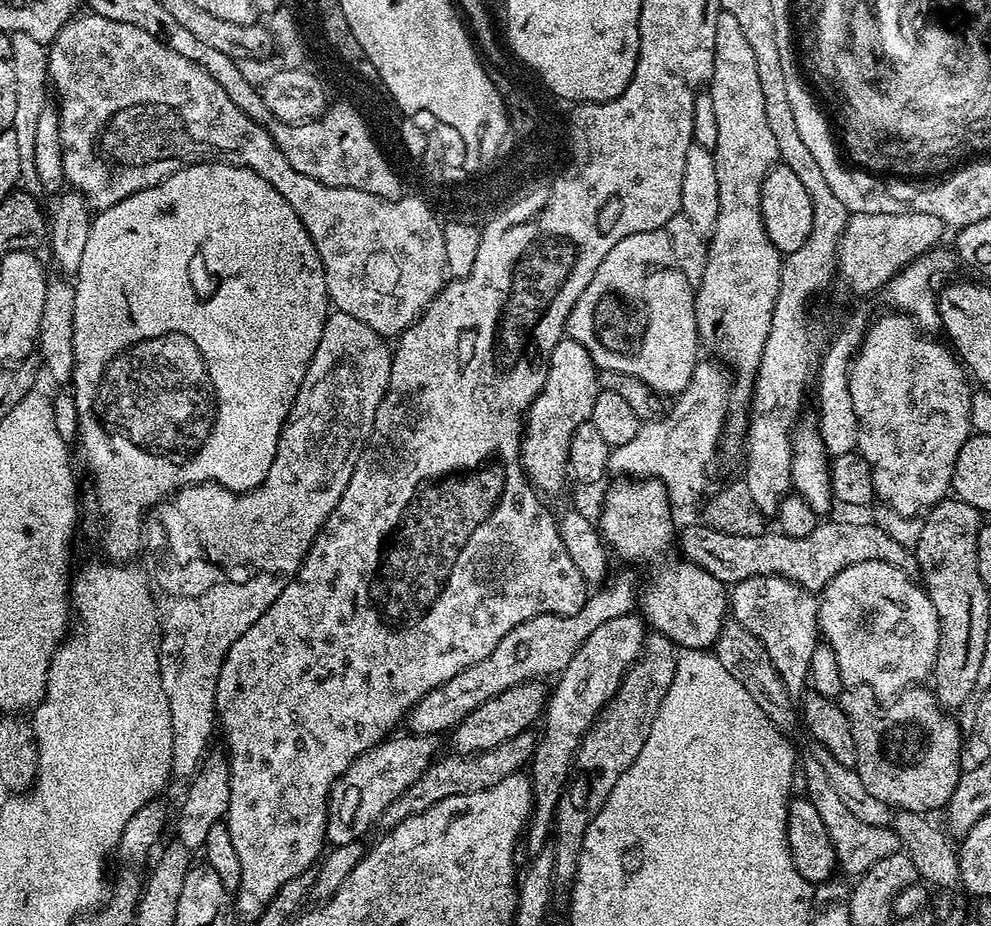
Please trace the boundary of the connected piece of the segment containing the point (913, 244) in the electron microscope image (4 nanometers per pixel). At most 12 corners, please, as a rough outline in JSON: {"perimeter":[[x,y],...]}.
{"perimeter":[[852,214],[838,276],[879,293],[937,247],[934,214]]}

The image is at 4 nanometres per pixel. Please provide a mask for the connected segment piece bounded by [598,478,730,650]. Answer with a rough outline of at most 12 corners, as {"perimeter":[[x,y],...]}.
{"perimeter":[[628,478],[598,527],[648,571],[643,619],[681,649],[708,650],[726,585],[672,553],[663,481]]}

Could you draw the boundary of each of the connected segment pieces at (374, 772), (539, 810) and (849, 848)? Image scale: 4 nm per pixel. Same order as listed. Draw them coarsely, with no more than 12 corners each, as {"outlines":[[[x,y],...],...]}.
{"outlines":[[[437,737],[385,738],[332,787],[326,836],[363,841],[437,755]],[[639,615],[598,626],[555,681],[530,761],[543,848],[580,740],[644,651]],[[815,758],[805,762],[806,798],[852,878],[901,851],[891,826],[846,810]]]}

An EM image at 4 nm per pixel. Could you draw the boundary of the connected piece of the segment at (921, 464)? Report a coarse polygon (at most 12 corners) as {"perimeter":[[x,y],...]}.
{"perimeter":[[907,315],[848,373],[876,496],[916,518],[973,435],[969,373]]}

